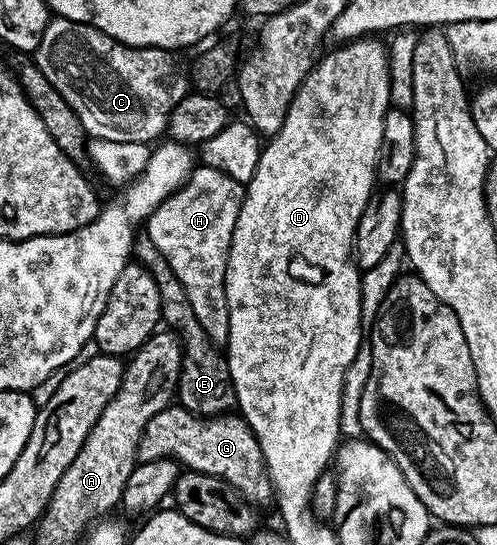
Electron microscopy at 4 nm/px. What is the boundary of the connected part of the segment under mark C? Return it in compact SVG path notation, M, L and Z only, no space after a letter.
M54 16L43 31L35 60L51 87L67 99L90 138L153 143L165 133L169 112L191 92L190 74L177 56L167 49L134 49L93 25Z

